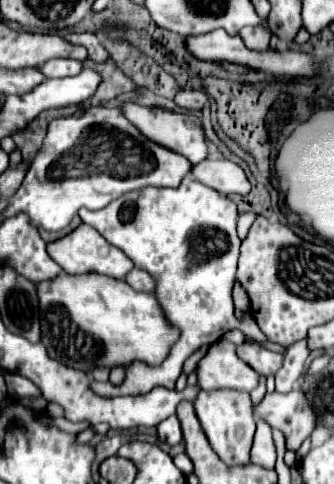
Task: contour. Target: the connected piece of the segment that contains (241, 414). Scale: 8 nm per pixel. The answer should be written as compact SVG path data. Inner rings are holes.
M201 390L199 398L195 400L195 412L213 450L223 462L227 462L229 466L249 462L249 450L255 434L253 406L249 394L239 394L237 390L213 390L213 392Z

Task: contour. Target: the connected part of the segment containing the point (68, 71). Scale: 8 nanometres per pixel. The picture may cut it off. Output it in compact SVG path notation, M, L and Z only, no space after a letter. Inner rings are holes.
M55 58L43 64L39 68L47 78L63 78L63 76L75 76L83 70L83 62L79 60L69 60L69 58Z

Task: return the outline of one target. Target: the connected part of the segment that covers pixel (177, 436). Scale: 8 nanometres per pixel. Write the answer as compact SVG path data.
M173 414L165 420L161 420L157 424L157 432L159 432L159 438L163 442L167 442L169 446L175 446L181 442L181 426L179 426L179 418Z

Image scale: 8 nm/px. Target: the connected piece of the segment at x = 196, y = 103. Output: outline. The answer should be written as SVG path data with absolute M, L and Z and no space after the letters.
M179 88L179 92L175 94L175 104L185 110L201 110L205 106L205 100L207 94L195 88Z

